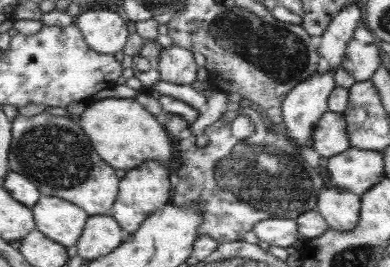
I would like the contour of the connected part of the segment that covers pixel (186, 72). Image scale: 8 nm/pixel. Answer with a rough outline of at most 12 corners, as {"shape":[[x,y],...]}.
{"shape":[[160,49],[159,80],[190,85],[196,70],[189,50]]}

